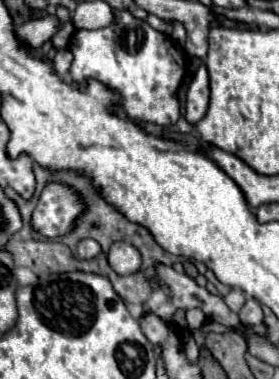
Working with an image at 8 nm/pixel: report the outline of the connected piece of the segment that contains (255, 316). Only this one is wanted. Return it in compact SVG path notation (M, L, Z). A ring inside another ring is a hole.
M249 298L245 302L245 306L241 308L241 312L239 312L239 318L241 318L243 324L261 324L263 322L263 308L261 308L261 304L257 300Z

